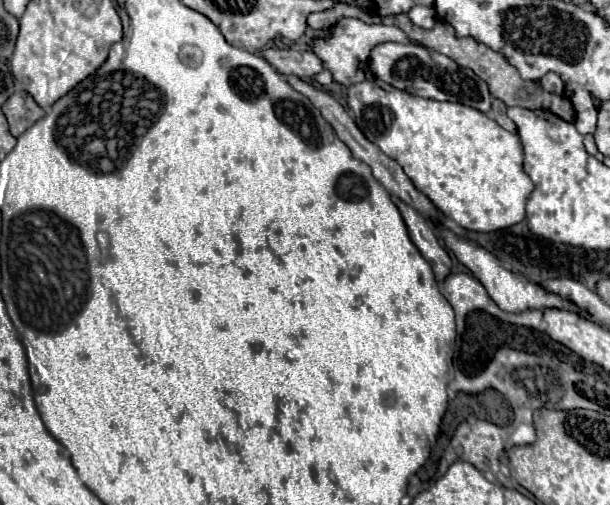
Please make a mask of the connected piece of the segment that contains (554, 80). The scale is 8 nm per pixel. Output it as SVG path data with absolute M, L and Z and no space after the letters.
M548 72L548 74L540 80L540 84L544 86L544 90L548 90L548 92L552 92L552 94L564 94L564 82L562 82L562 78L560 78L558 74L554 74L554 72Z

